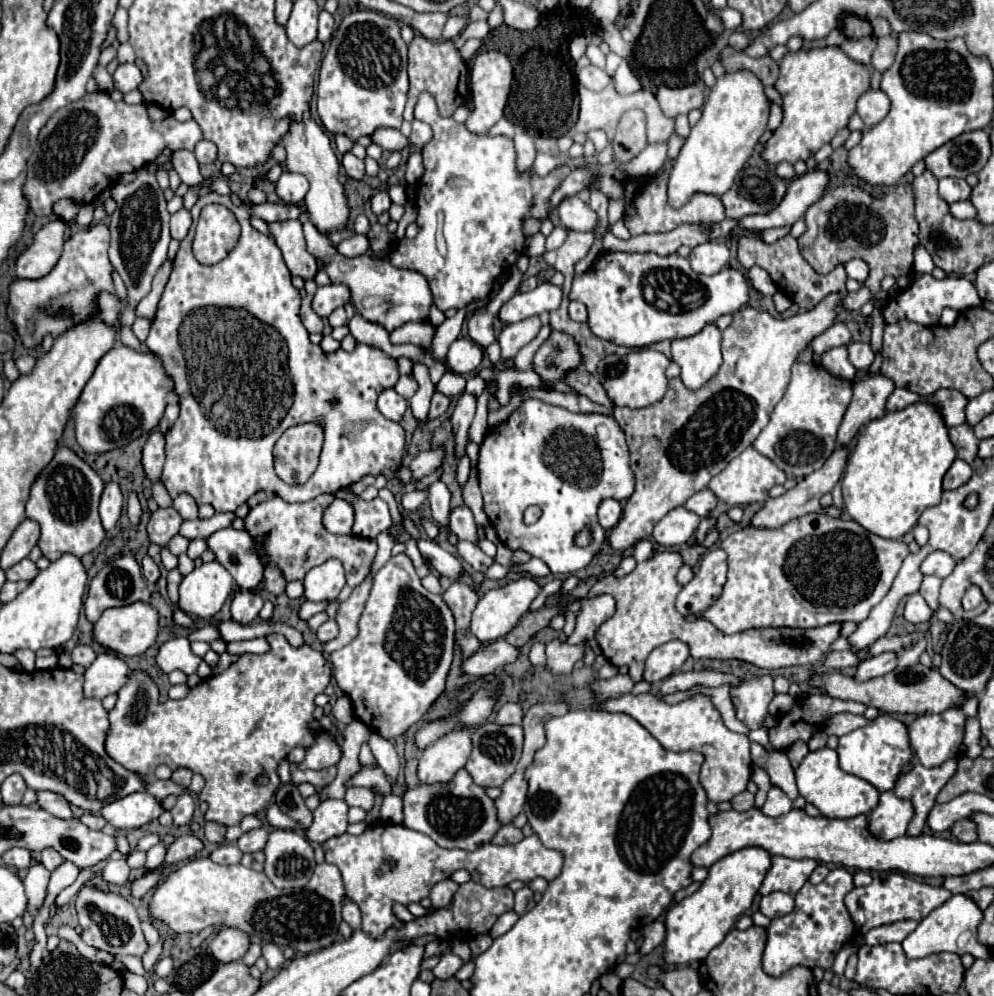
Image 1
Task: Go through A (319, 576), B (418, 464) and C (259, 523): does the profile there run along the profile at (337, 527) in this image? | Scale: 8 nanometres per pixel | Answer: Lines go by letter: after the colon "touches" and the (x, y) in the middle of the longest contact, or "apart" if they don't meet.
A: apart
B: apart
C: touches (325, 527)

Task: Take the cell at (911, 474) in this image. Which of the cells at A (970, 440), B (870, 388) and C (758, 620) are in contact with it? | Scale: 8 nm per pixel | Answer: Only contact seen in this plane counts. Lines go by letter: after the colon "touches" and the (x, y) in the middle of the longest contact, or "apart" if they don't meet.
A: touches (952, 442)
B: touches (868, 422)
C: touches (869, 530)

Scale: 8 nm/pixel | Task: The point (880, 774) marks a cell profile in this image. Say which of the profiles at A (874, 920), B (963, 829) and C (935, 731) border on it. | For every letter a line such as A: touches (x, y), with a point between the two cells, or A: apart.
A: apart
B: apart
C: touches (909, 742)

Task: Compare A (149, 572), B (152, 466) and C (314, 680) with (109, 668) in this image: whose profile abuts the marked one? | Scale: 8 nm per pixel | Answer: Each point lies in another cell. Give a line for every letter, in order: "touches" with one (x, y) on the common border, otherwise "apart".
A: apart
B: apart
C: touches (125, 682)

